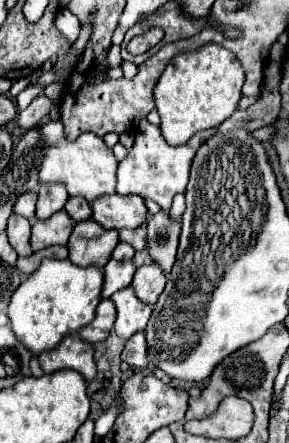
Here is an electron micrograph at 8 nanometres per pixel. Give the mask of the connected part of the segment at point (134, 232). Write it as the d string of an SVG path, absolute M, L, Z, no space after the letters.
M145 225L135 227L135 229L121 229L119 237L121 237L121 241L133 245L137 251L145 249Z

